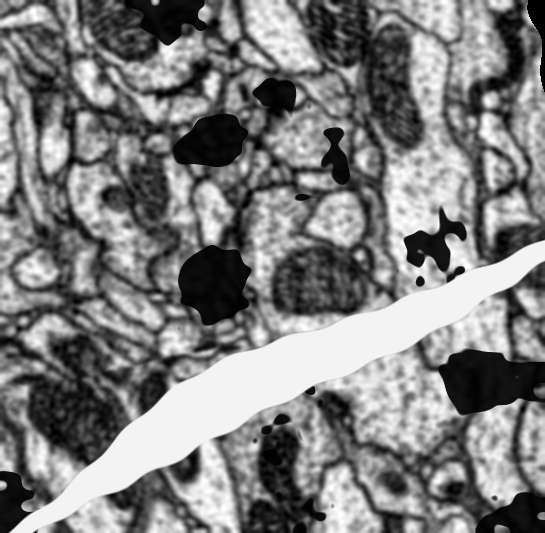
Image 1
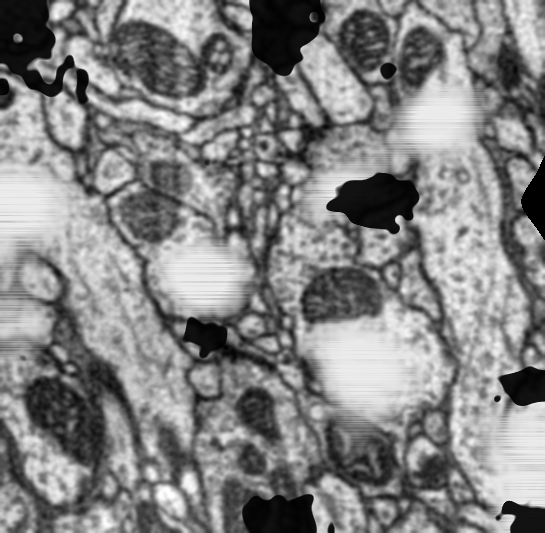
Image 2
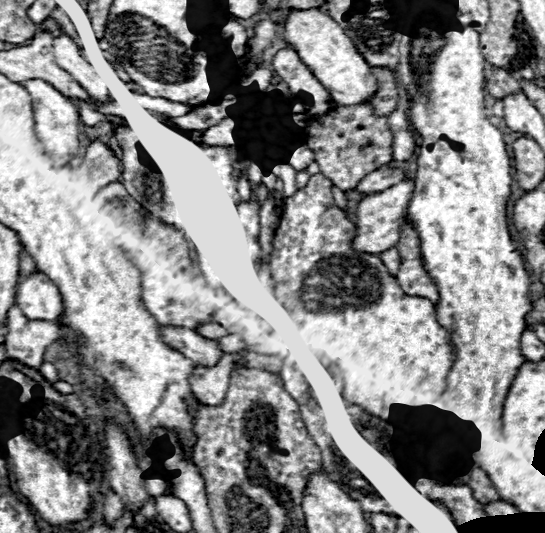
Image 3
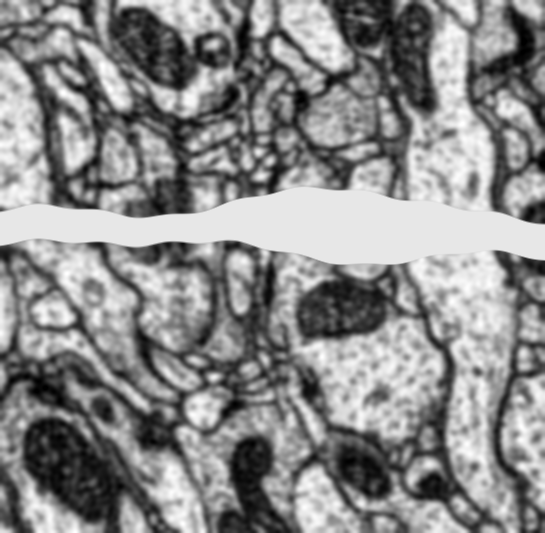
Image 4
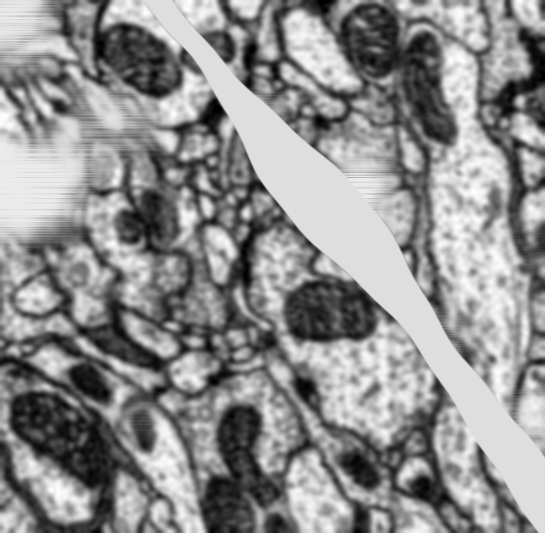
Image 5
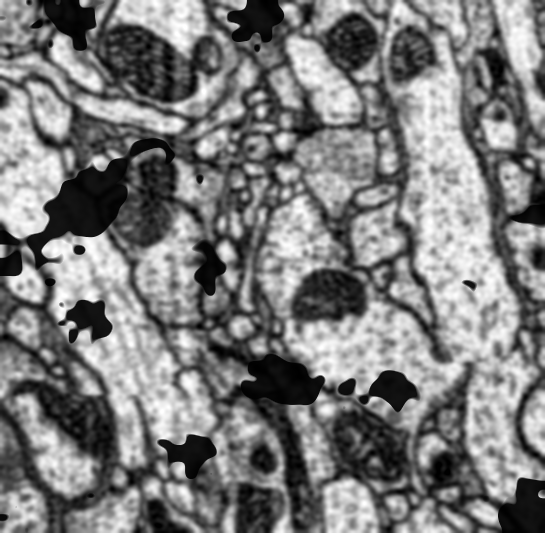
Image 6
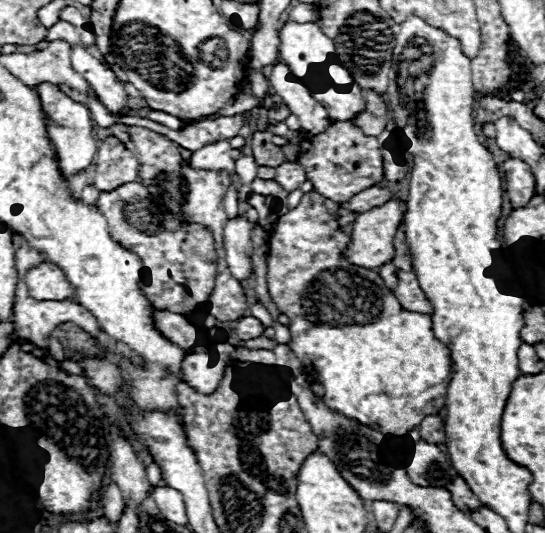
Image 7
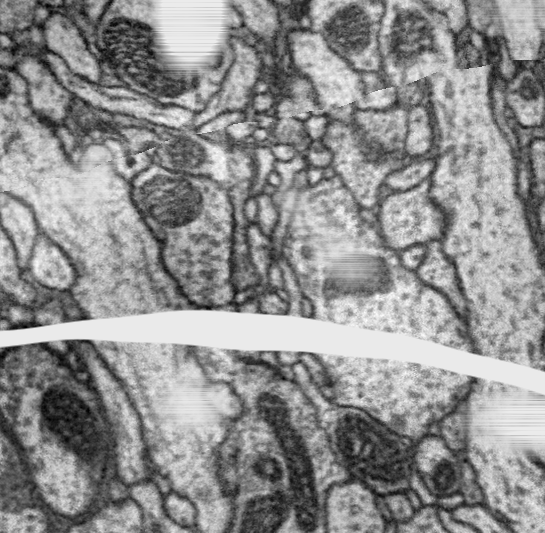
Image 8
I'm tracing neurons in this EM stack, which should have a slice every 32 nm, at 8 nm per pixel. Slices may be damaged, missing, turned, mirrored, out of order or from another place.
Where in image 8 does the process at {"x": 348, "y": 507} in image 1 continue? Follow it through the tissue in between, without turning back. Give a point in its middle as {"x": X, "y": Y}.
{"x": 355, "y": 527}

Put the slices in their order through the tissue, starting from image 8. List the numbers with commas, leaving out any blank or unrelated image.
8, 6, 2, 3, 7, 4, 5, 1

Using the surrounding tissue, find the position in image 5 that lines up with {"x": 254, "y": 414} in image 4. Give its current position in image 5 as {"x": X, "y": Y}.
{"x": 243, "y": 380}

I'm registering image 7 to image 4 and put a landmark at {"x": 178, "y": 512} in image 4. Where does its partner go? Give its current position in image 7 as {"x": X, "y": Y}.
{"x": 177, "y": 471}

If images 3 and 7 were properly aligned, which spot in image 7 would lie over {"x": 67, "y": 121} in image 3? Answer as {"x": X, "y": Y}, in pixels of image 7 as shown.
{"x": 79, "y": 125}

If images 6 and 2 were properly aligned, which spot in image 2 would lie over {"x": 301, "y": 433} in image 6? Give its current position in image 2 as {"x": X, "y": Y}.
{"x": 289, "y": 435}

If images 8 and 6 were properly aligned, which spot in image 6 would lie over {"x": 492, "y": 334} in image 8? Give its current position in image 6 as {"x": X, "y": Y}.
{"x": 464, "y": 350}

